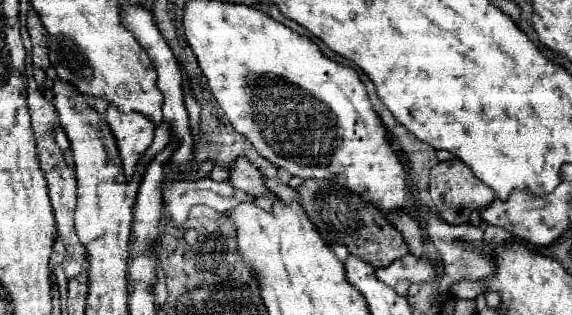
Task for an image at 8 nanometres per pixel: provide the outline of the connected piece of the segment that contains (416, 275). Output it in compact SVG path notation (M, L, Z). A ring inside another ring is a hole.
M409 252L401 260L395 260L391 266L379 268L377 278L383 284L391 286L397 294L407 296L407 290L411 284L435 282L437 270L435 270L435 264L427 256L413 256Z

